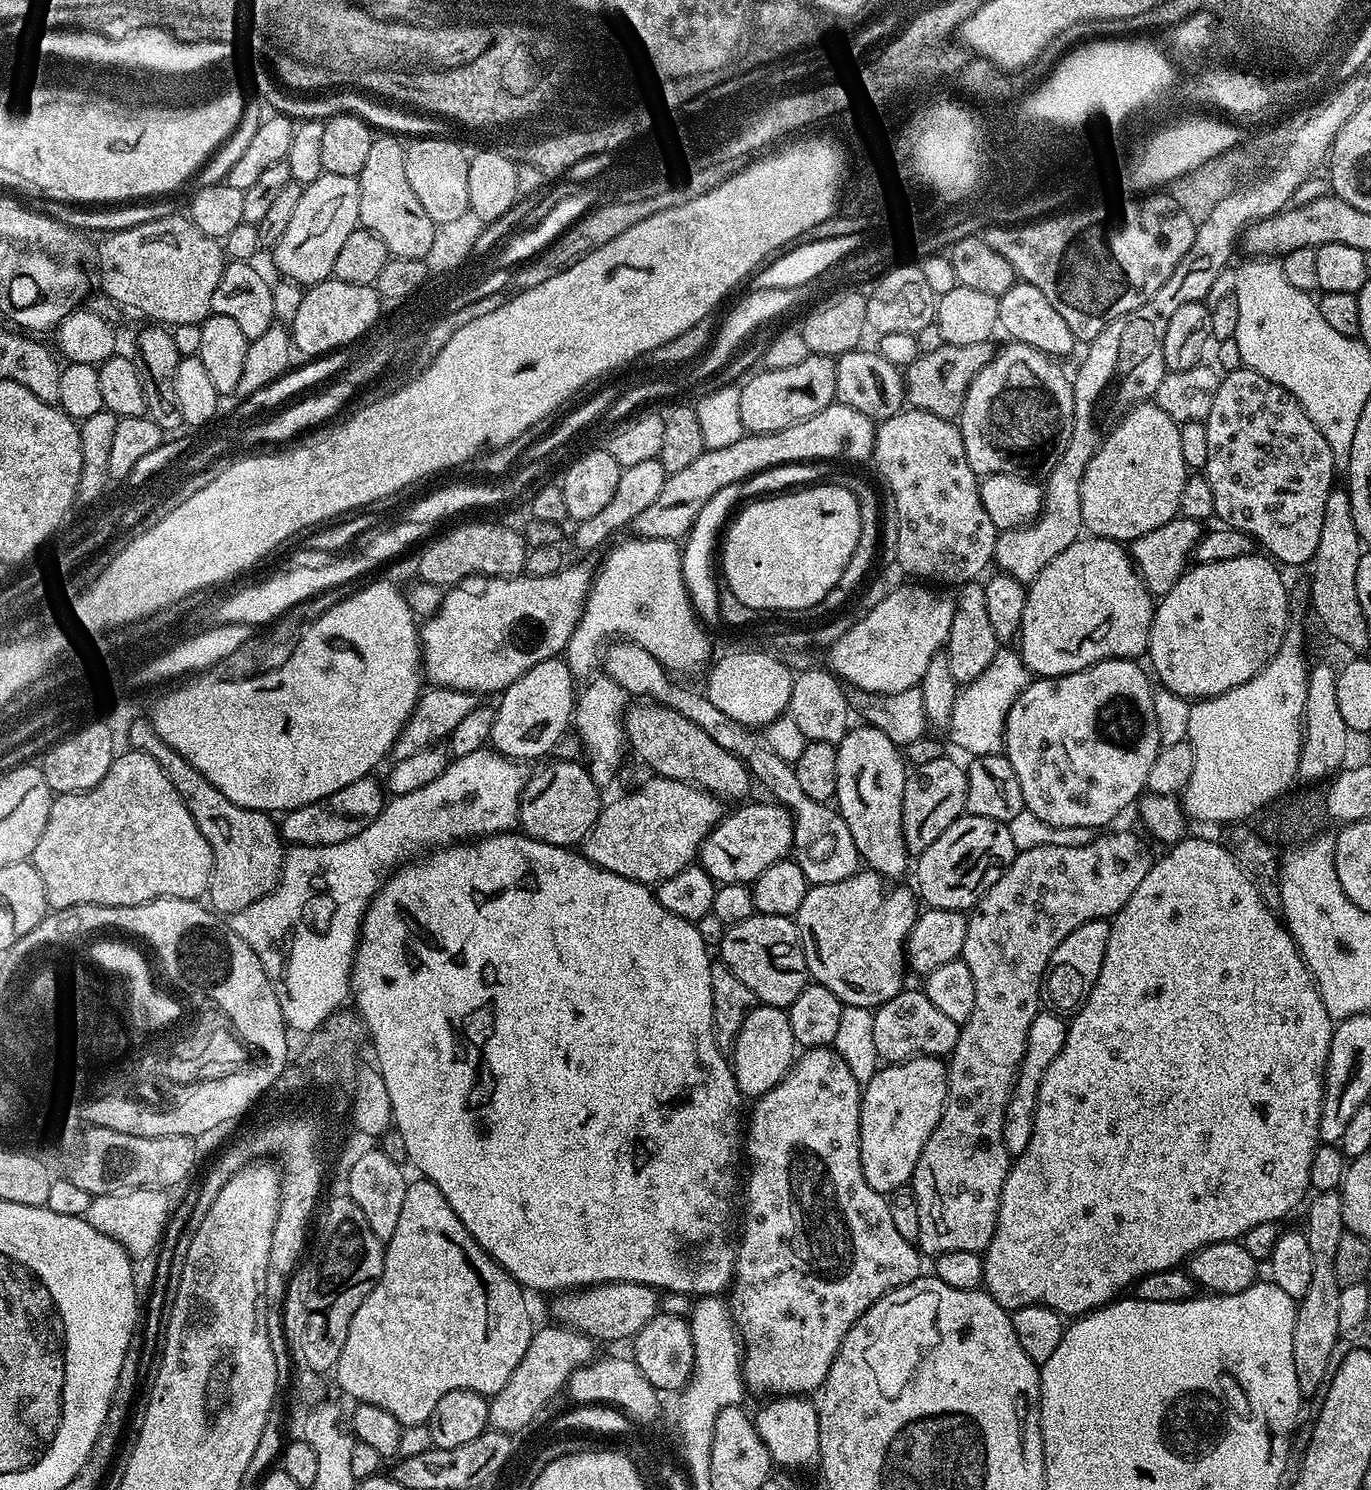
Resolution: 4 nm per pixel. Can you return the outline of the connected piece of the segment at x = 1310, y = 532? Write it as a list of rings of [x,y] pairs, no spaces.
[[[1241,366],[1221,379],[1204,429],[1210,442],[1210,458],[1206,458],[1202,472],[1208,477],[1210,490],[1214,490],[1215,519],[1221,525],[1250,534],[1273,561],[1307,565],[1318,550],[1326,498],[1334,486],[1334,465],[1326,438],[1318,434],[1318,426],[1310,422],[1306,410],[1285,388]]]

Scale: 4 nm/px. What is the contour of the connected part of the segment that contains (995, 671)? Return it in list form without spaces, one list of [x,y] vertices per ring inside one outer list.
[[[997,651],[990,666],[986,666],[986,670],[978,674],[978,678],[957,691],[950,725],[953,742],[962,751],[969,752],[969,757],[972,758],[997,755],[1004,746],[1004,727],[1010,714],[1010,706],[1014,706],[1018,694],[1022,694],[1029,683],[1030,673],[1019,651]]]

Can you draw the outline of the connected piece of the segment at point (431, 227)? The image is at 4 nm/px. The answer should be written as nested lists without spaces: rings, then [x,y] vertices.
[[[380,134],[373,139],[370,155],[366,158],[366,166],[362,166],[358,177],[360,182],[360,223],[361,229],[373,232],[388,248],[395,258],[410,258],[424,260],[434,246],[438,225],[431,220],[430,215],[422,208],[410,181],[406,176],[407,154],[405,145],[400,145],[399,139],[392,134]]]

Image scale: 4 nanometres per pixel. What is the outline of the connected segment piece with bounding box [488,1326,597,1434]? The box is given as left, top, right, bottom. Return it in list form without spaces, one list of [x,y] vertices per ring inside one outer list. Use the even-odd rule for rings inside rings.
[[[537,1327],[533,1331],[530,1346],[526,1346],[526,1354],[522,1354],[522,1362],[518,1362],[514,1374],[510,1374],[510,1382],[491,1397],[488,1423],[495,1431],[517,1434],[527,1424],[531,1425],[535,1415],[565,1391],[574,1370],[590,1363],[597,1355],[597,1345],[584,1333],[575,1328],[555,1327]]]

